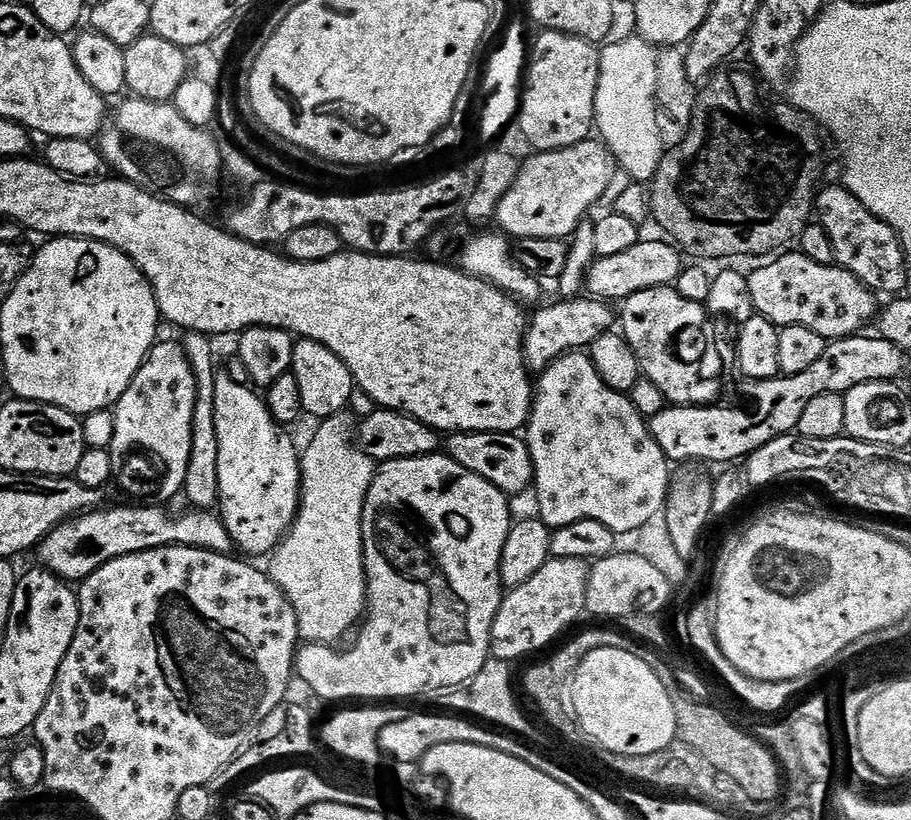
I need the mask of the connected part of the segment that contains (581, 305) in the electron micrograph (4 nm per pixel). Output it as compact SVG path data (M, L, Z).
M591 298L560 300L555 303L550 305L549 308L537 307L535 309L537 312L533 316L531 313L530 319L527 321L524 333L524 363L529 373L539 374L545 372L560 356L567 356L570 352L587 349L603 332L607 332L613 327L614 312L613 309L612 312L608 309L611 307L607 303Z

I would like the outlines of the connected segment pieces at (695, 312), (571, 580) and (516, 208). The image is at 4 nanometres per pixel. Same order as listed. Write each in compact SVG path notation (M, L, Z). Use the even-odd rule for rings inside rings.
M669 286L630 294L619 308L619 327L638 358L641 373L658 386L668 402L683 406L714 404L721 399L726 362L721 350L702 338L702 332L710 321L705 305L682 298L675 287ZM684 364L688 364L692 372L684 372Z
M549 558L530 578L530 582L522 582L522 586L511 589L501 599L500 609L494 618L492 627L492 651L491 655L498 660L515 662L519 656L528 656L539 648L544 648L555 636L560 636L580 615L585 615L586 590L588 589L589 561L578 558Z
M589 138L553 152L536 152L520 165L520 173L494 209L499 231L509 238L571 237L588 211L603 198L612 184L614 157L599 139Z

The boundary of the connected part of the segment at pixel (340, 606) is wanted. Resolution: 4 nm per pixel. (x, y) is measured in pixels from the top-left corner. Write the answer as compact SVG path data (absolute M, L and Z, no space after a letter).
M342 411L319 421L320 429L302 448L300 508L292 529L270 556L272 581L294 606L301 641L312 646L335 645L361 623L368 603L362 510L378 464L358 446L354 439L358 424L348 415Z

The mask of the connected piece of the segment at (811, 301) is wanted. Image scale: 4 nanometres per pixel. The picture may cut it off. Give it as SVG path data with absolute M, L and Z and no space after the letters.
M799 250L785 251L764 263L768 262L769 264L754 269L748 276L750 298L754 302L756 312L766 317L767 320L772 320L780 328L806 326L806 330L814 330L818 334L822 334L825 340L831 342L840 340L844 336L863 333L867 329L864 327L871 320L873 323L877 319L877 293L872 292L862 282L858 282L858 278L854 278L854 274L850 274L845 268L836 264L819 264L810 258L806 258L803 252Z

